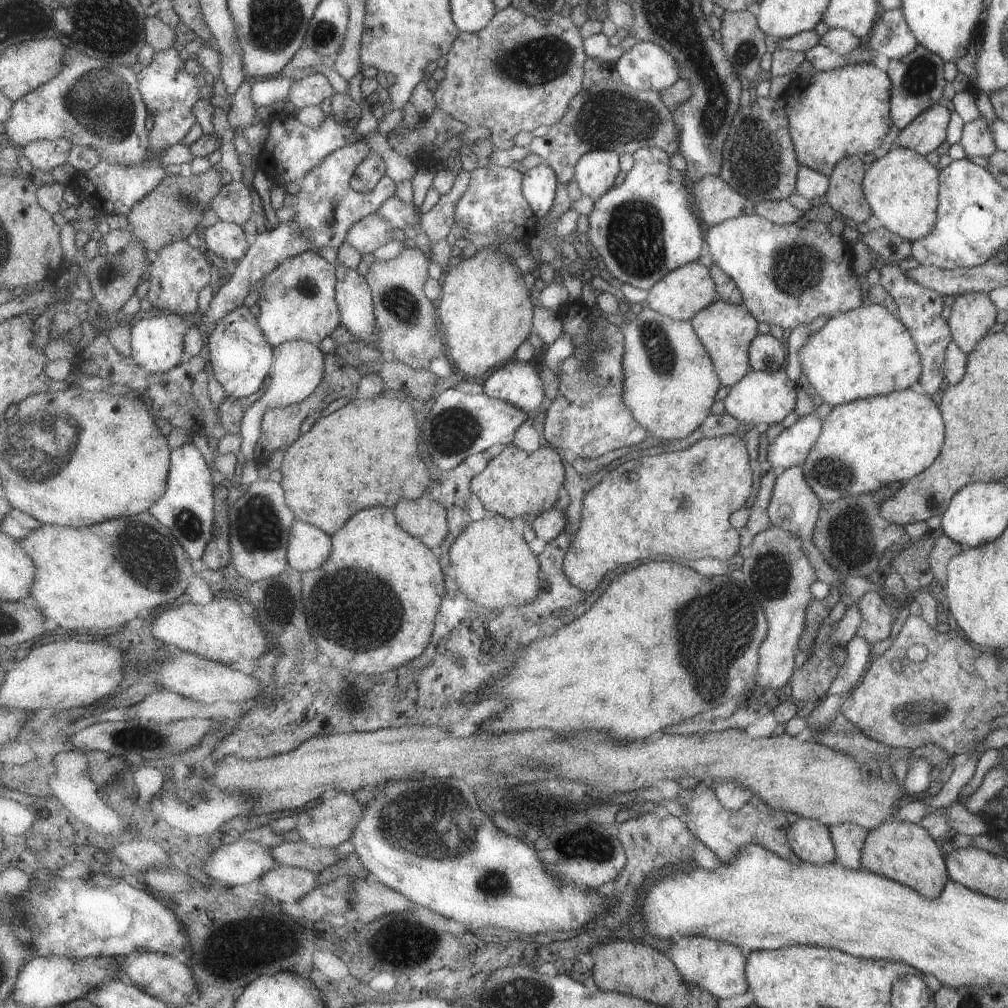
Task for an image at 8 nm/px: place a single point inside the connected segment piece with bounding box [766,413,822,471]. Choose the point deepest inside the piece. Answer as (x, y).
(788, 449)

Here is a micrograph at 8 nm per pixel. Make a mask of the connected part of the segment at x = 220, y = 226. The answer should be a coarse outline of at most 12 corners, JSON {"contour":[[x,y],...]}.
{"contour":[[219,220],[203,234],[209,253],[242,261],[250,250],[239,224]]}

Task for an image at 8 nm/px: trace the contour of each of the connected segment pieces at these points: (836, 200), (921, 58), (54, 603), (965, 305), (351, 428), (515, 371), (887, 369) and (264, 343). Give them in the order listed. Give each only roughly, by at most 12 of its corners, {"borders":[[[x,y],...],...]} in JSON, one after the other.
{"borders":[[[858,156],[835,164],[822,199],[842,220],[872,215]],[[925,46],[891,59],[889,120],[903,129],[944,101],[943,62]],[[149,511],[19,542],[31,597],[107,630],[186,595],[200,569]],[[983,292],[955,296],[947,326],[967,355],[995,324]],[[353,399],[286,449],[296,520],[332,536],[431,484],[410,399]],[[531,362],[482,381],[484,393],[535,416],[546,396]],[[867,302],[831,316],[799,350],[831,407],[909,389],[907,328]],[[248,307],[211,337],[209,365],[230,399],[247,400],[274,367]]]}

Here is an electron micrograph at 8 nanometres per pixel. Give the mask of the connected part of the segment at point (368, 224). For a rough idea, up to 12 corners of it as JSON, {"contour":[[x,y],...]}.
{"contour":[[374,213],[357,222],[346,241],[361,254],[396,239],[396,229]]}

